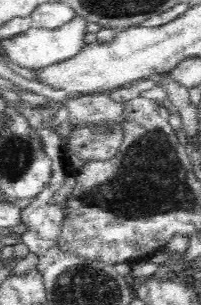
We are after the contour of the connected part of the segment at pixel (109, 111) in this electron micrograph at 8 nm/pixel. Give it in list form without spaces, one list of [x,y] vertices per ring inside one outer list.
[[[109,92],[71,95],[66,102],[70,128],[82,122],[120,122],[123,104],[113,100]]]

